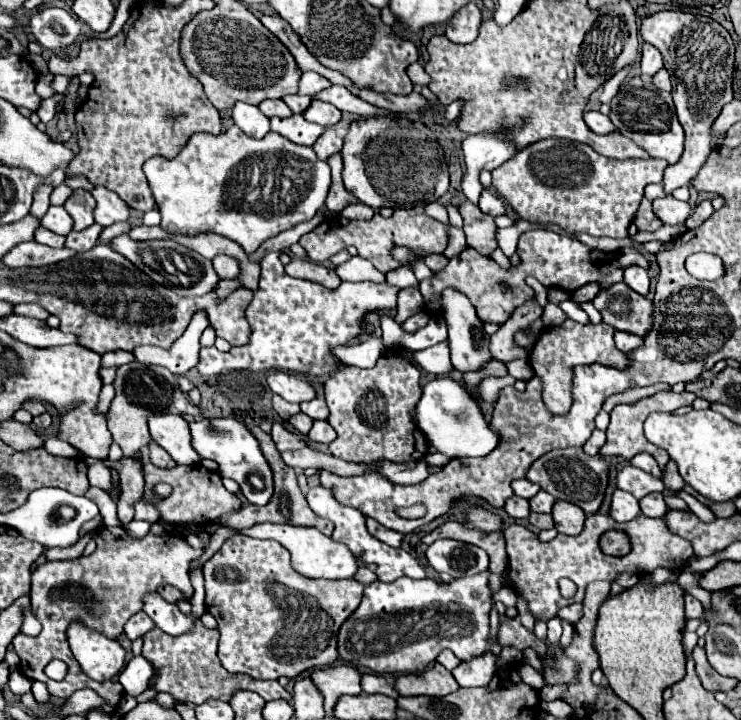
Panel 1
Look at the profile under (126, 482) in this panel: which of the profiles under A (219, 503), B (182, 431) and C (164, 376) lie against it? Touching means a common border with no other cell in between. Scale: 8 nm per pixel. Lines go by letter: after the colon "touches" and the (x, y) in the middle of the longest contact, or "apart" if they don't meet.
A: touches (144, 478)
B: apart
C: touches (131, 456)

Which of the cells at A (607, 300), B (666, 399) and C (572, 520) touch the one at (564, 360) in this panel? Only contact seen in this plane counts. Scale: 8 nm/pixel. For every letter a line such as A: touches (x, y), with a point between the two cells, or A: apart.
A: touches (609, 325)
B: apart
C: apart

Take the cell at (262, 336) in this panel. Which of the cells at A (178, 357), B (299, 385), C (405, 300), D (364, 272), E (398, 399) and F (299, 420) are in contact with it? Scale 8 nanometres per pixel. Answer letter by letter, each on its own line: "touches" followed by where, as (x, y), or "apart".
A: touches (198, 356)
B: touches (290, 372)
C: touches (397, 299)
D: touches (364, 281)
E: touches (333, 372)
F: apart

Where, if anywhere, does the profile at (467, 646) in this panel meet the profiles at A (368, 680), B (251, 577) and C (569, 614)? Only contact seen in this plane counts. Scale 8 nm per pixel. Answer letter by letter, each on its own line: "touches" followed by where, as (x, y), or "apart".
A: touches (372, 672)
B: touches (344, 621)
C: apart

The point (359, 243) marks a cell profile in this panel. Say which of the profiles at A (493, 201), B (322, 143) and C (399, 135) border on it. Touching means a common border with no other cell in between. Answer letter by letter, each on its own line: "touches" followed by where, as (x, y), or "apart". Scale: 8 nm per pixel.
A: apart
B: apart
C: touches (407, 208)

